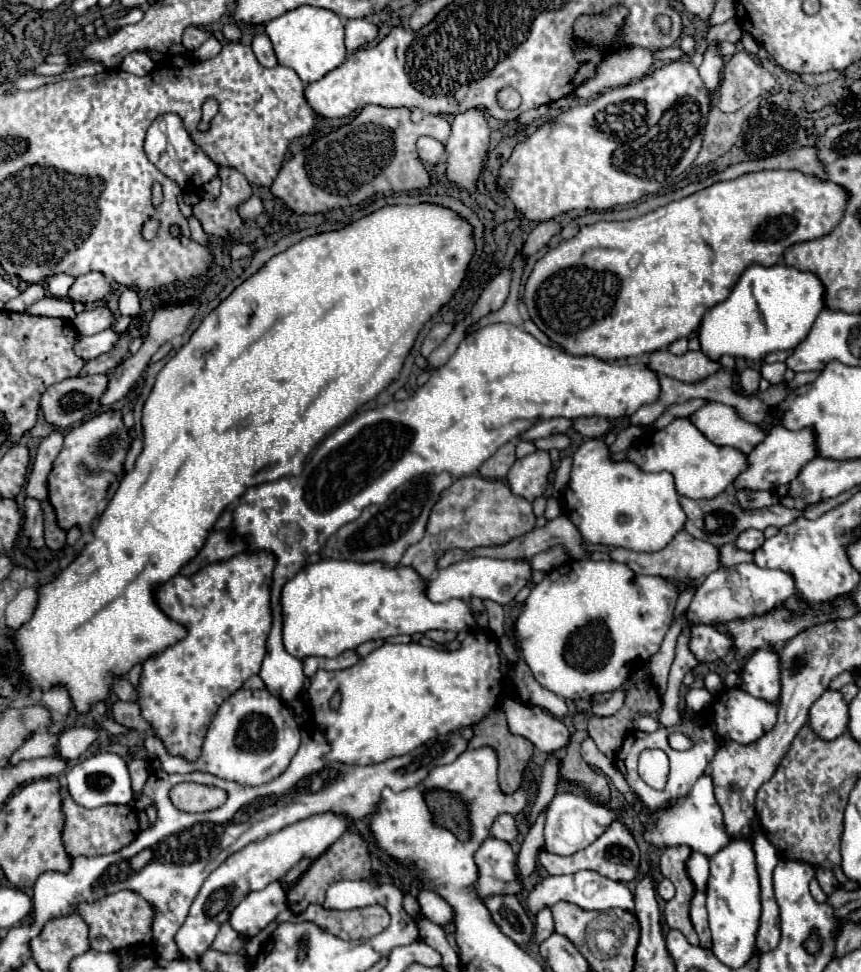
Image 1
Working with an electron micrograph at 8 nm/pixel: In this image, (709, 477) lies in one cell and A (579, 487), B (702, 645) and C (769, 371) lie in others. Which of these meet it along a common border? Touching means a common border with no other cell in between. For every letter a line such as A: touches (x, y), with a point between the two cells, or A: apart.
A: touches (656, 471)
B: apart
C: apart

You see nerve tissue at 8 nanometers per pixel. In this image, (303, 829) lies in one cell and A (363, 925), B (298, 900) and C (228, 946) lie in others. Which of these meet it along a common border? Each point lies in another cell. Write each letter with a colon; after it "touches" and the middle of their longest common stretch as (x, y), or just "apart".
A: apart
B: touches (332, 844)
C: touches (217, 933)

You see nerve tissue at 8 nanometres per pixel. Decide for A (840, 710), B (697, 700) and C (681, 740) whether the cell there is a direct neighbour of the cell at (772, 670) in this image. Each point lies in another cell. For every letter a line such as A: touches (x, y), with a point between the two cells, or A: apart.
A: apart
B: apart
C: apart

